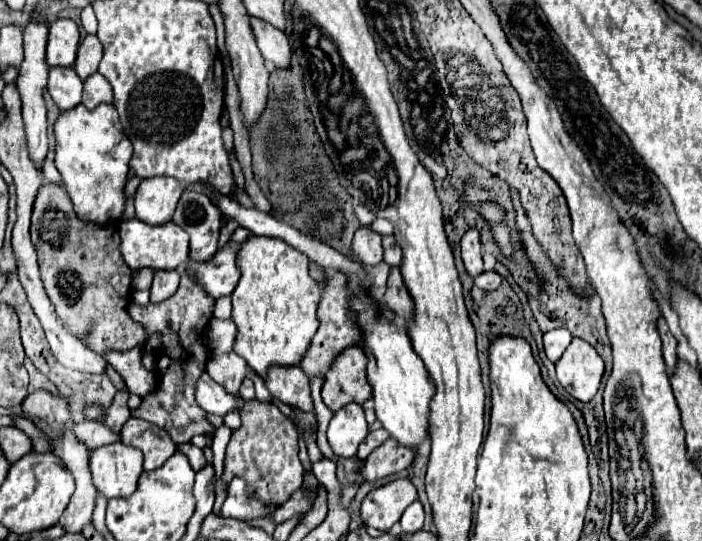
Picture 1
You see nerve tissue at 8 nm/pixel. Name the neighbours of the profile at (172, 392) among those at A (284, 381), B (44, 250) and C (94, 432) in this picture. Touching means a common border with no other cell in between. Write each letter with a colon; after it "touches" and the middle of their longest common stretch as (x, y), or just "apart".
A: apart
B: touches (137, 321)
C: apart

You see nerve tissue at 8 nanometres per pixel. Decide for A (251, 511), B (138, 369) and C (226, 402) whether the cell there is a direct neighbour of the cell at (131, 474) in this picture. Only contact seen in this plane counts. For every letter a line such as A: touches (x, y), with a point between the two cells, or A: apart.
A: apart
B: apart
C: apart

